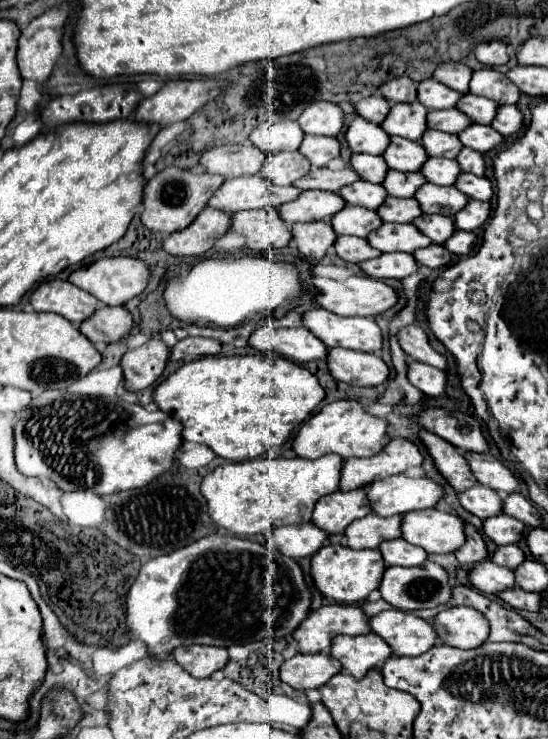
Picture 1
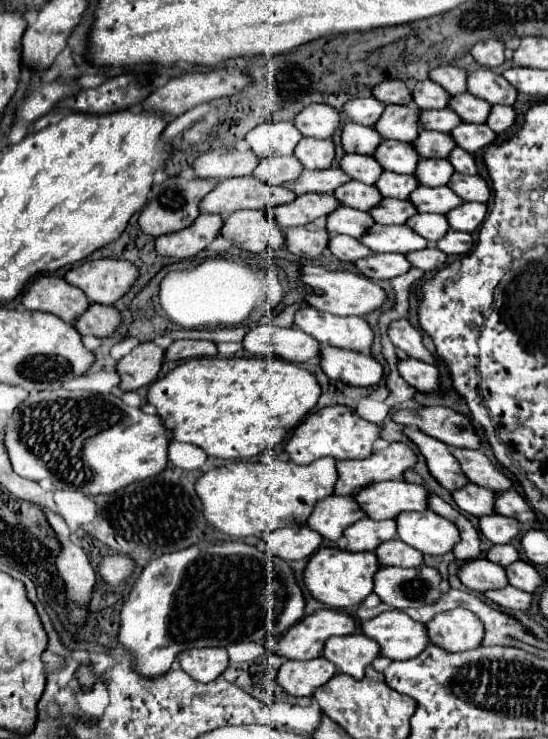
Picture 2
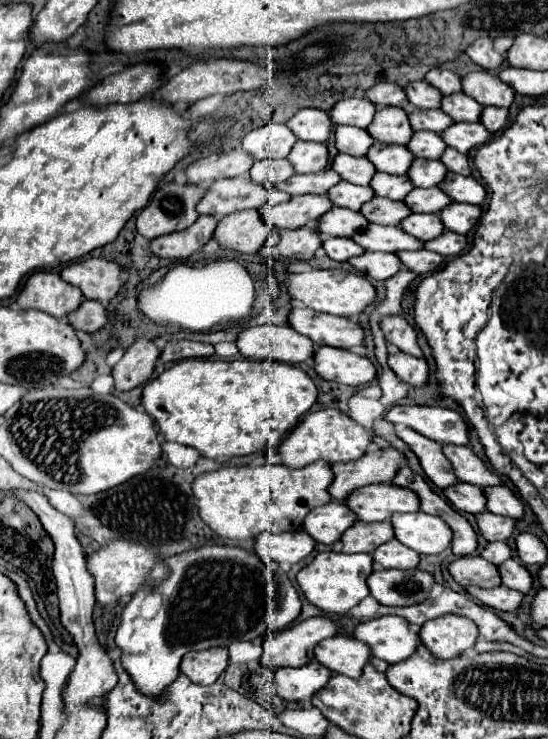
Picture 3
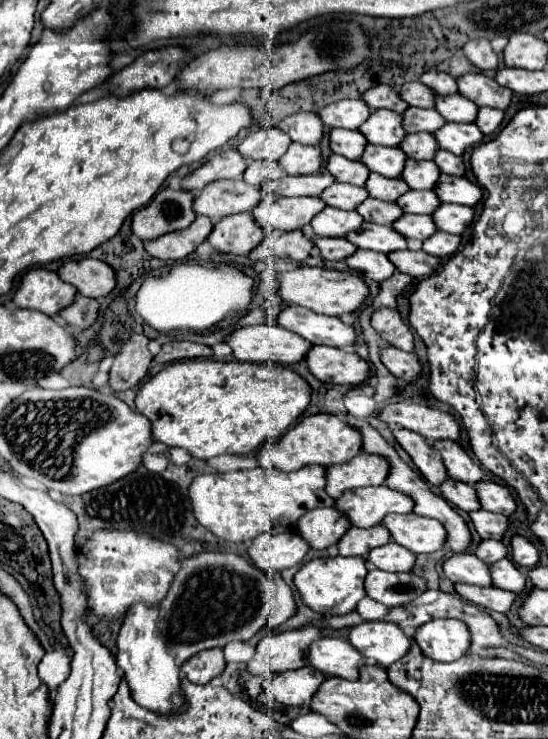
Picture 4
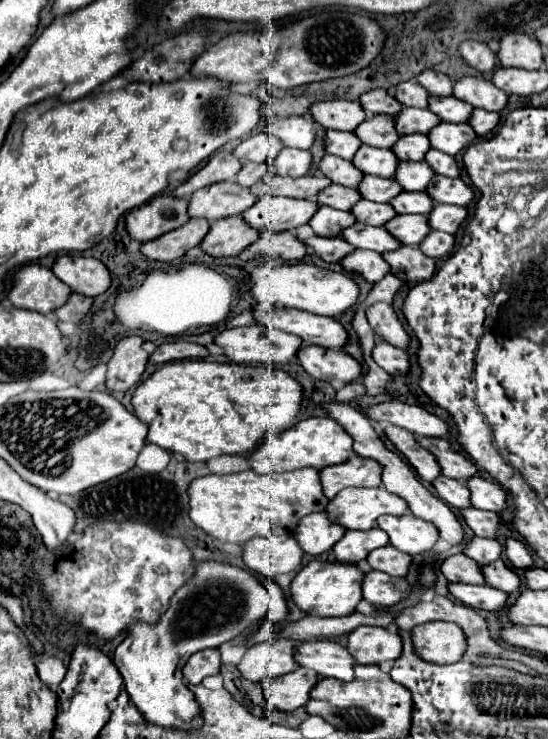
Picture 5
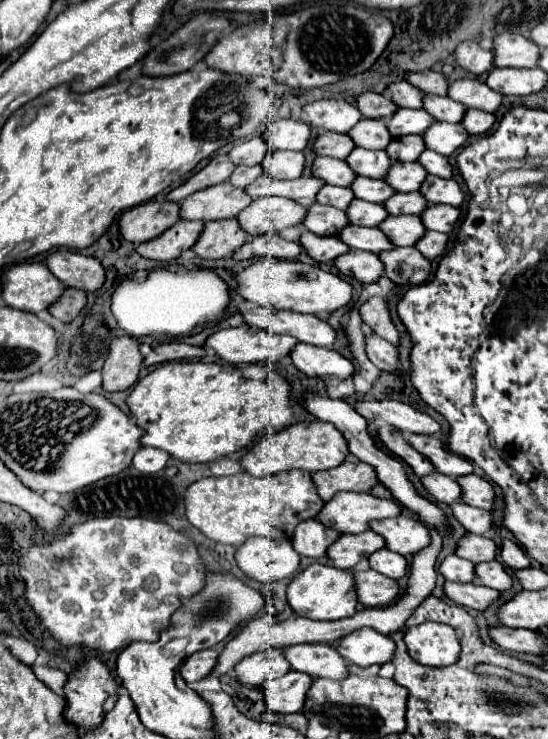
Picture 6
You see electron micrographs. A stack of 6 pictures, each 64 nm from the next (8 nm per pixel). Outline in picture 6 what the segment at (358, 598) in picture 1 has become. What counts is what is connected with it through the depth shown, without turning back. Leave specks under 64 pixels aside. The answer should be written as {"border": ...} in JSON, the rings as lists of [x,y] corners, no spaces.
{"border":[[[312,564],[304,572],[296,574],[288,584],[288,604],[296,616],[310,620],[340,620],[356,612],[356,592],[352,592],[352,572],[344,572],[332,566]]]}

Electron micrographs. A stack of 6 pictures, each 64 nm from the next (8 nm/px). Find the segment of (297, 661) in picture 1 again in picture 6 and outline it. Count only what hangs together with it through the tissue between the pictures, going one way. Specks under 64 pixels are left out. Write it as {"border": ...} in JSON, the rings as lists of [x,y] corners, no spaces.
{"border":[[[288,672],[282,678],[268,680],[264,684],[268,710],[274,714],[294,714],[302,710],[310,684],[312,684],[312,678],[300,672]]]}

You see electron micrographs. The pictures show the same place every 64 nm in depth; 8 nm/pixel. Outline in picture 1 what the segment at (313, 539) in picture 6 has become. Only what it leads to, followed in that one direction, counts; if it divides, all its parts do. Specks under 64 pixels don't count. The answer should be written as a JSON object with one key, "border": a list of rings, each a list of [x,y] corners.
{"border":[[[364,490],[334,492],[316,502],[312,524],[322,528],[326,534],[342,534],[350,522],[364,518],[370,512],[368,502],[364,500]]]}

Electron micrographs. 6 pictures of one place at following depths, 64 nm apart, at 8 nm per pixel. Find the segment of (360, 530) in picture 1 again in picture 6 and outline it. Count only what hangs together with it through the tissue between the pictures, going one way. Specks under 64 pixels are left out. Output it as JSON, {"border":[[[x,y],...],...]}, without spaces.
{"border":[[[366,530],[362,534],[342,534],[326,554],[334,568],[352,570],[362,558],[368,558],[380,548],[384,548],[384,540],[380,540],[372,530]]]}

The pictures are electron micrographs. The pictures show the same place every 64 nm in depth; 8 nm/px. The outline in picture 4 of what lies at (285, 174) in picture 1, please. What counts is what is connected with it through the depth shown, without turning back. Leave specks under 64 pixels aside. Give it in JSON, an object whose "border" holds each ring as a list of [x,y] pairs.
{"border":[[[258,160],[258,162],[250,162],[248,164],[248,168],[242,174],[242,180],[246,184],[250,184],[250,186],[260,186],[262,180],[266,180],[266,178],[278,180],[280,176],[284,176],[284,172],[280,170],[280,164]]]}

